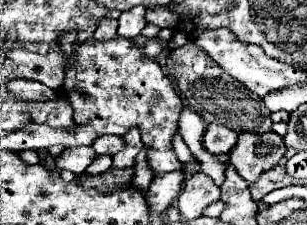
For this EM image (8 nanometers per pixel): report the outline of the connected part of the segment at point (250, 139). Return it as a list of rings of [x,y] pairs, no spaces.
[[[272,131],[262,135],[240,133],[236,147],[230,151],[228,157],[234,169],[238,169],[238,175],[244,181],[254,183],[264,171],[272,169],[278,159],[282,159],[284,151],[286,147],[282,137]]]

